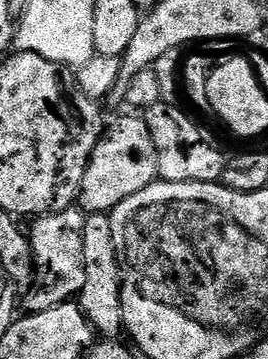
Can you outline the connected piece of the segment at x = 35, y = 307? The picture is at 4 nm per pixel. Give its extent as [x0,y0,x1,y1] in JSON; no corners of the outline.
[20,207,87,313]

